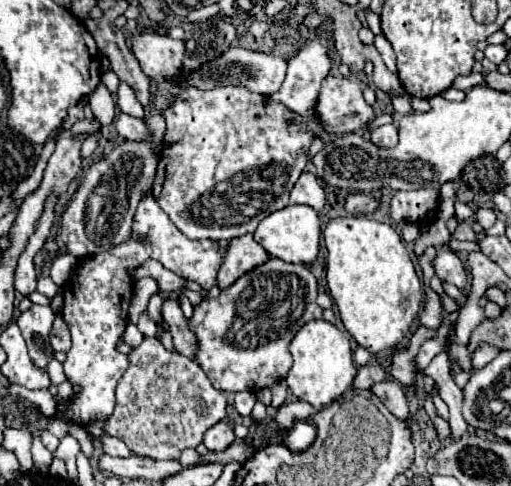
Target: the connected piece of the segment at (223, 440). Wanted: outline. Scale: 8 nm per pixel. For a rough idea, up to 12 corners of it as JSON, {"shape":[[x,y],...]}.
{"shape":[[219,421],[205,431],[203,445],[223,451],[235,441],[233,427]]}

